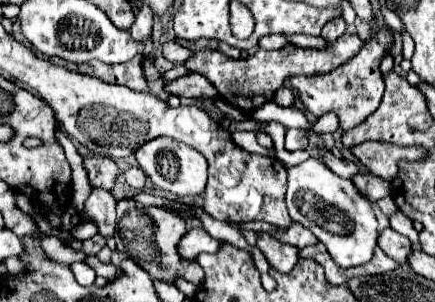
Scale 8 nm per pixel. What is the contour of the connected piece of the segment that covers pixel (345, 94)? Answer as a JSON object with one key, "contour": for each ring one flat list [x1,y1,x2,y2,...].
{"contour":[[379,33,373,39,365,41,363,49,351,61,341,65,339,69,335,69,331,73,323,73,323,75,291,77,291,85,299,93,301,103,305,105,305,109,311,111,317,117,333,111,339,117,339,123,341,123,343,131,349,131,349,129,357,127,381,103,385,85,383,85,383,75,379,71,379,63,383,59,383,55,389,51,391,41,393,39,391,39,389,33]]}

